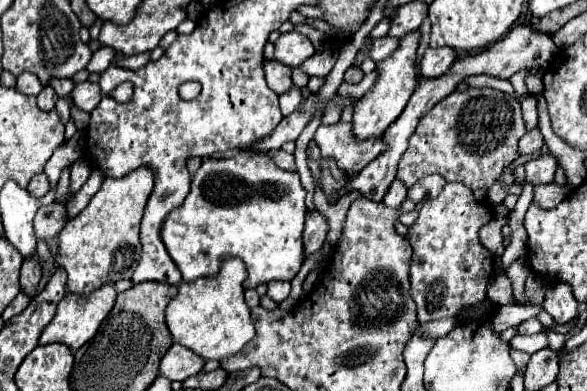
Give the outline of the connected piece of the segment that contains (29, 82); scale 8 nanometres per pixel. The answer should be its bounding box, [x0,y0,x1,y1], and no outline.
[17,74,41,96]

